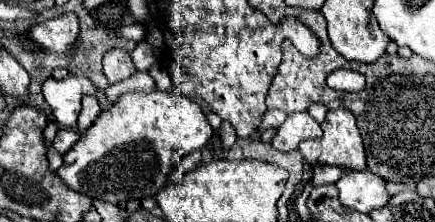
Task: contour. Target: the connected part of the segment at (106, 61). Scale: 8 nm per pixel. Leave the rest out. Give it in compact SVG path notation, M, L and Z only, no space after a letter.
M111 49L103 57L103 75L109 83L123 81L135 73L135 65L131 61L131 55L123 49Z

